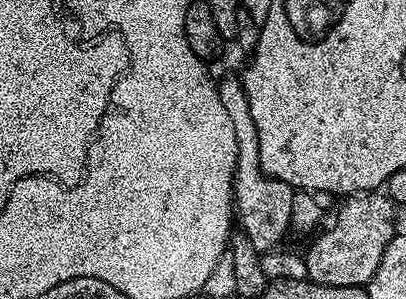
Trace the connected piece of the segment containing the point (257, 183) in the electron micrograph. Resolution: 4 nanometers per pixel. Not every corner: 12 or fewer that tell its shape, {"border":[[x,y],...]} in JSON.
{"border":[[242,77],[219,78],[233,120],[233,218],[257,251],[291,230],[296,187],[261,168]]}

